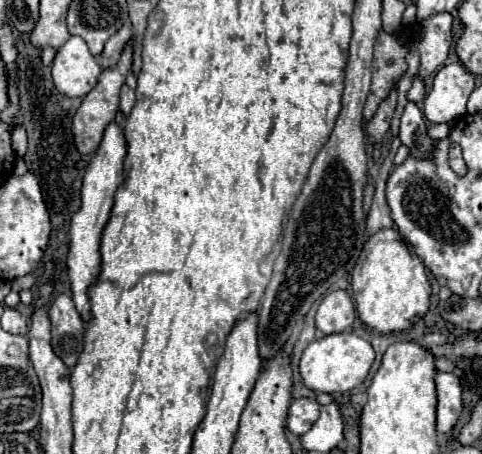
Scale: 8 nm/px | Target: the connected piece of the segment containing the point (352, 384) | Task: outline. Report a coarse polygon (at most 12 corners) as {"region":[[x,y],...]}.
{"region":[[352,332],[308,344],[300,376],[312,392],[364,382],[374,350]]}

